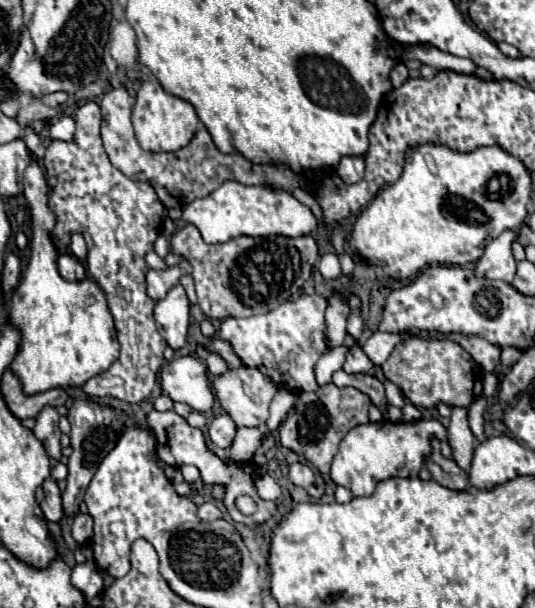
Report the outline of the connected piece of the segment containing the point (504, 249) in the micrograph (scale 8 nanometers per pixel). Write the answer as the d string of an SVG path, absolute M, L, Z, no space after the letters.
M504 231L498 239L490 241L484 247L484 255L474 265L474 275L486 279L502 279L510 283L516 275L516 261L512 257L512 241L516 239L514 231Z

